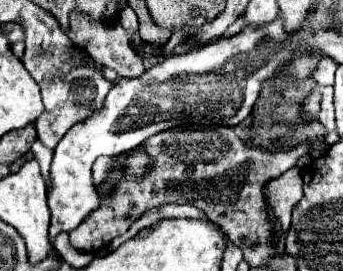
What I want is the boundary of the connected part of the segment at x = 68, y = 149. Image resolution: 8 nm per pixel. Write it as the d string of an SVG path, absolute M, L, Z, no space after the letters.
M273 19L267 27L243 27L233 37L219 37L217 41L205 43L185 55L171 55L165 61L153 65L143 75L135 79L117 79L115 87L107 93L107 99L91 119L85 119L83 123L77 123L67 131L67 135L59 141L59 145L53 151L51 171L49 171L49 191L47 191L47 203L51 209L51 225L49 225L49 239L51 245L55 243L55 237L59 233L75 229L93 209L99 207L99 197L93 185L91 167L97 157L115 157L123 151L129 151L137 145L141 145L151 135L179 127L179 125L191 125L191 123L203 123L203 125L229 125L235 127L243 119L249 117L251 107L255 99L259 97L261 81L275 75L287 59L295 55L295 39L283 31L283 19Z

